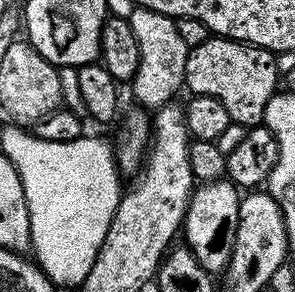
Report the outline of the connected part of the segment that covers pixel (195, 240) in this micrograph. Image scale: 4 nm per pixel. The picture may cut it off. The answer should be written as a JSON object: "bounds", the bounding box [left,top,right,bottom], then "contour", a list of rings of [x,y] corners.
{"bounds":[182,178,241,274],"contour":[[[225,178],[209,184],[200,184],[188,199],[188,209],[182,225],[183,243],[198,258],[200,265],[210,274],[223,273],[230,262],[234,248],[234,234],[238,230],[238,206],[241,193],[231,180]]]}

